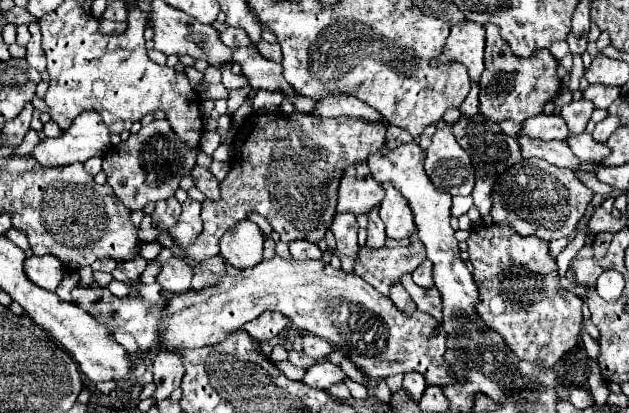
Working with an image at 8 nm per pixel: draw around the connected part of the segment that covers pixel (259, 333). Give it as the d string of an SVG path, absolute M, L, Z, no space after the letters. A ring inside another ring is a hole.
M266 312L266 314L260 314L258 318L250 320L244 330L254 338L254 340L260 340L260 342L268 342L270 338L278 336L282 328L286 328L290 324L290 318L286 318L284 314L278 314L278 312Z

